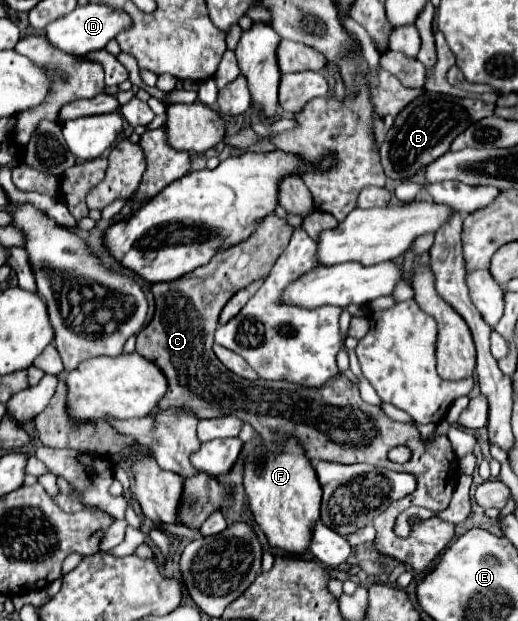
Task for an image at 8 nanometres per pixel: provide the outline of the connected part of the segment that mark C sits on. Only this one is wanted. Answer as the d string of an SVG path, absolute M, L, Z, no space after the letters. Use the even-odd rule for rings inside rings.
M270 214L270 218L264 218L262 222L258 222L254 234L250 234L250 238L246 238L246 242L240 242L238 246L228 248L228 250L220 250L218 254L214 254L214 260L210 260L206 266L198 266L198 270L192 270L192 274L184 274L178 280L152 284L150 290L154 294L156 312L154 312L152 322L146 328L140 330L138 340L136 340L136 352L142 354L144 358L152 360L154 364L158 364L160 370L168 378L170 388L168 388L166 396L160 400L160 406L158 406L160 410L190 406L196 412L198 418L236 416L244 422L250 422L262 438L278 438L278 434L282 434L286 438L290 438L290 436L298 438L300 444L306 450L306 456L312 462L320 462L320 460L340 462L340 464L366 462L366 464L378 466L378 468L392 468L392 470L416 474L418 488L410 496L392 502L378 518L374 518L372 526L376 528L376 540L374 540L374 550L376 552L380 552L384 556L390 556L398 562L408 562L418 576L424 576L430 562L454 538L454 525L450 523L442 524L444 526L442 532L422 532L422 534L412 532L412 538L410 536L408 538L398 538L392 530L392 524L394 524L394 518L400 514L400 510L406 510L408 506L424 506L424 508L430 508L430 510L444 510L448 506L448 502L452 498L452 492L454 492L454 486L456 486L456 480L458 480L458 462L456 462L456 454L452 450L450 440L446 436L436 436L434 440L424 440L414 424L400 424L400 422L388 418L382 408L364 402L360 398L360 392L358 392L356 384L350 382L344 374L336 374L334 378L330 378L330 382L326 382L318 388L298 386L294 382L270 382L270 380L254 380L252 382L252 380L244 380L244 378L236 376L234 372L230 372L216 358L216 354L212 352L214 330L218 328L218 316L220 316L224 304L236 292L244 290L246 286L250 286L256 280L264 280L270 274L274 262L286 250L292 232L294 232L294 228L288 224L286 218L278 218L276 214ZM394 446L408 446L410 452L412 452L412 458L406 464L392 462L388 458L388 450L392 450Z

